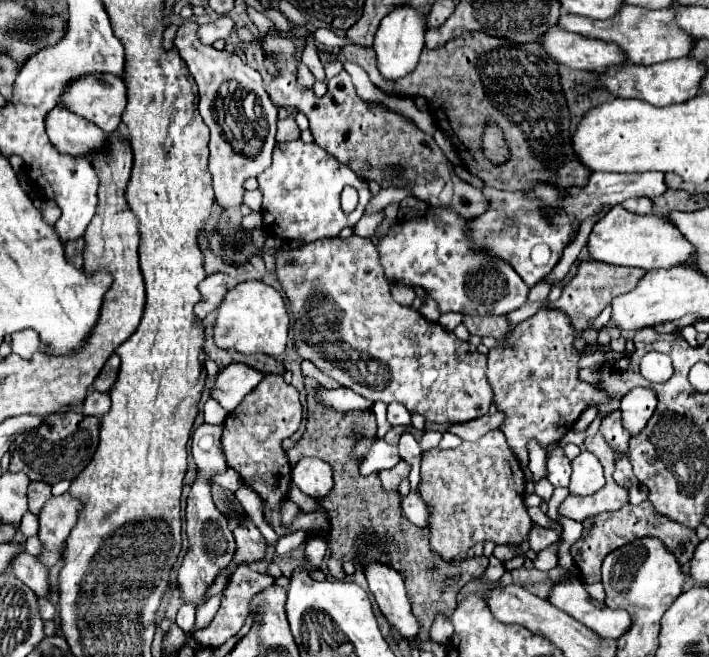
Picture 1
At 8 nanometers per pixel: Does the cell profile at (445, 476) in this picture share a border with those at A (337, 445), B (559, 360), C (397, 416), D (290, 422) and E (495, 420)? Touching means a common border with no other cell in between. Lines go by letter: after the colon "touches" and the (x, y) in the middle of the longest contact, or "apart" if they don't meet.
A: touches (437, 553)
B: touches (510, 448)
C: apart
D: apart
E: touches (482, 436)

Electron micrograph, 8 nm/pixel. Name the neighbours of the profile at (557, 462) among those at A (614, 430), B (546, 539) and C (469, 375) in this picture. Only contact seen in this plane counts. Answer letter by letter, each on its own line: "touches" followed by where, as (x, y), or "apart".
A: apart
B: apart
C: apart

